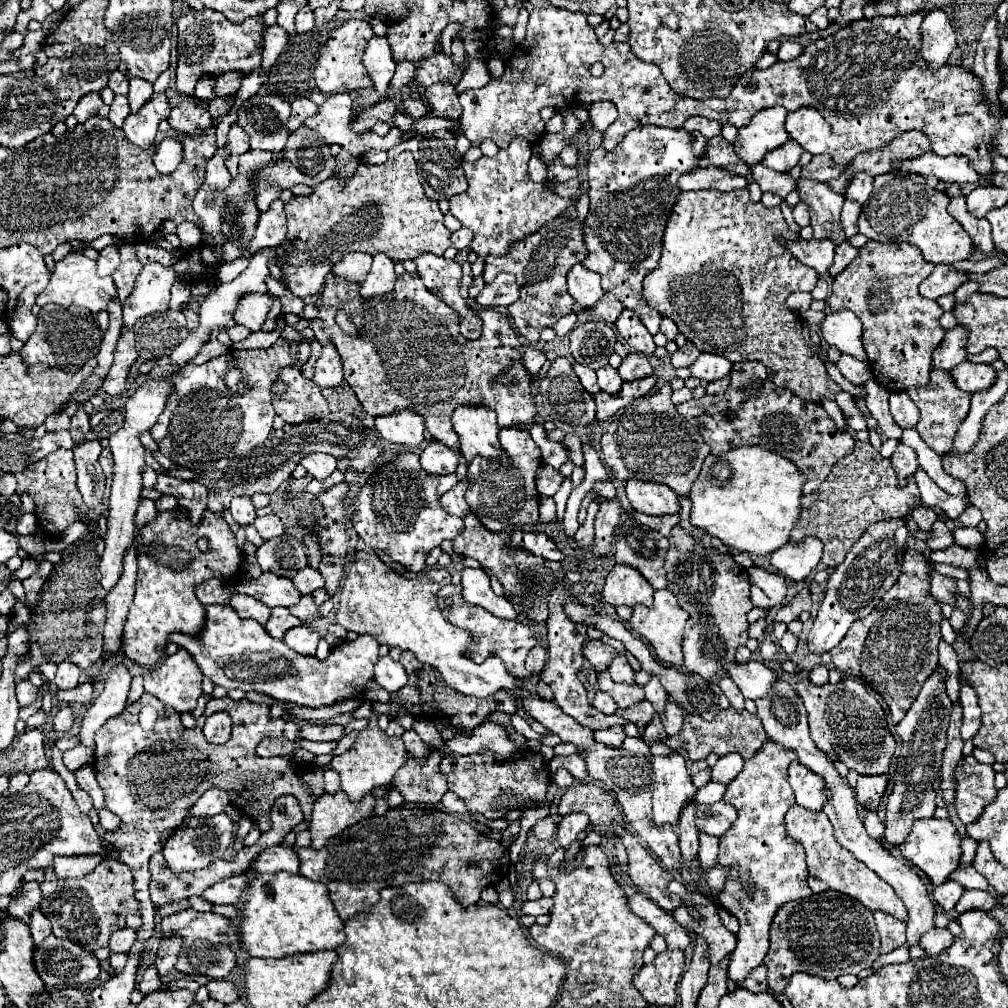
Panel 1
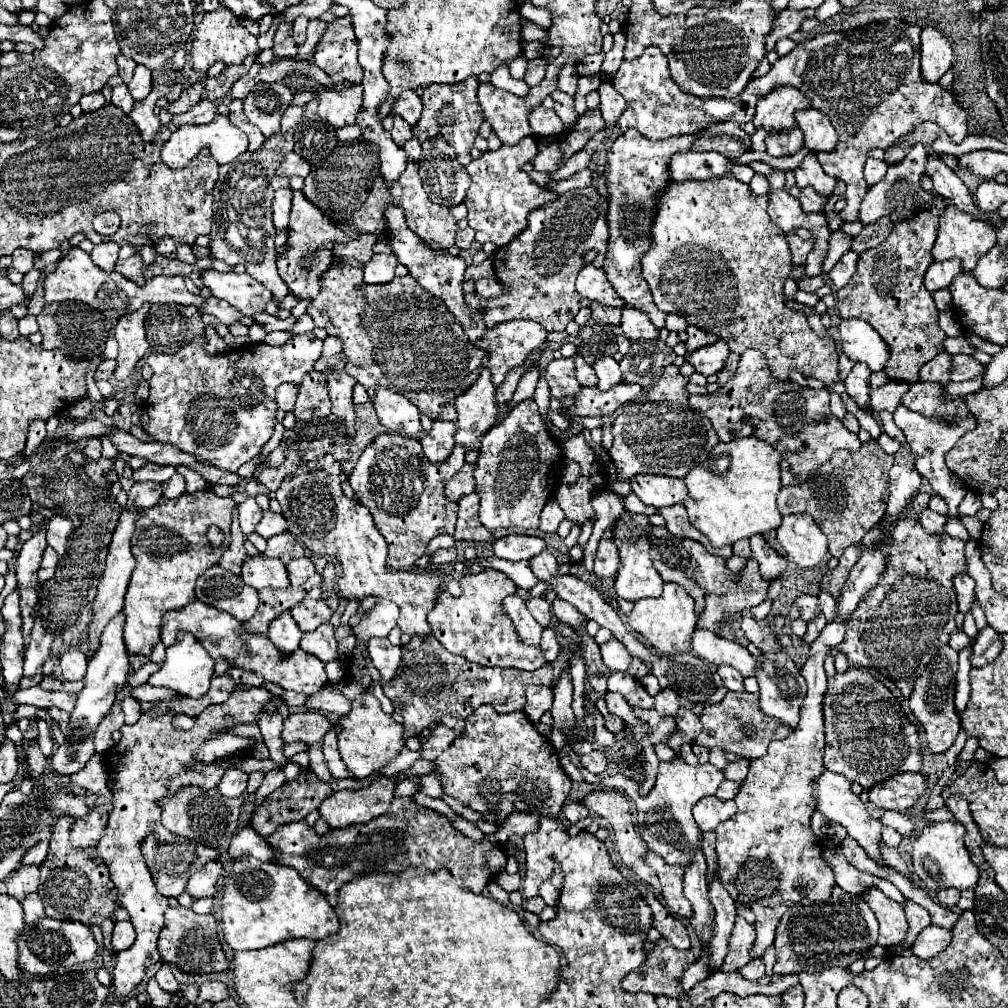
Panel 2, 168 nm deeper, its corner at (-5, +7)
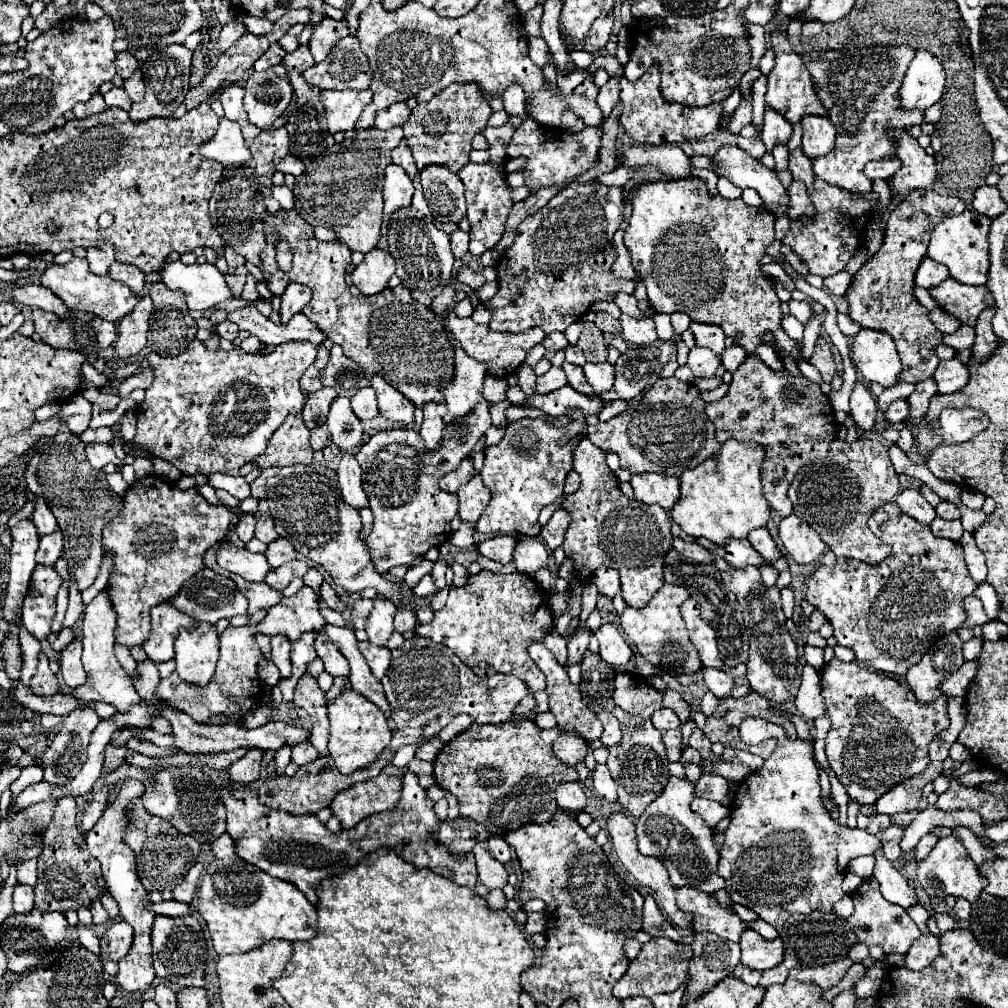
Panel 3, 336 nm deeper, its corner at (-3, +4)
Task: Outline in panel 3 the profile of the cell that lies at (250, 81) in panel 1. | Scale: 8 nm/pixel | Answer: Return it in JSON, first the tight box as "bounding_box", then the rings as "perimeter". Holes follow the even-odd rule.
{"bounding_box":[245,16,271,34],"perimeter":[[[247,16],[245,18],[245,24],[247,24],[247,30],[251,34],[269,34],[271,32],[271,22],[269,20],[263,20],[263,18],[253,18],[253,16]]]}

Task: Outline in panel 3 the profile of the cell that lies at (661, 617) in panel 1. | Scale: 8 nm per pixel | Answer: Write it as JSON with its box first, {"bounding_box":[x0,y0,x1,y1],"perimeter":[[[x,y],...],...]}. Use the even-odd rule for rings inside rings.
{"bounding_box":[621,584,701,672],"perimeter":[[[663,584],[663,588],[653,596],[653,600],[645,608],[631,608],[627,606],[621,614],[621,628],[627,634],[627,638],[639,648],[641,656],[663,668],[669,670],[673,666],[679,666],[683,672],[697,672],[701,668],[701,660],[697,654],[697,648],[691,644],[687,636],[685,622],[681,618],[681,604],[689,598],[689,592],[675,584]]]}

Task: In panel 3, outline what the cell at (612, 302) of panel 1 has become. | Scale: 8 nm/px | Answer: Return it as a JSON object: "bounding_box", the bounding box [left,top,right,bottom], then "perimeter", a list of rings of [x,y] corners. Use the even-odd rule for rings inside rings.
{"bounding_box":[595,314,621,334],"perimeter":[[[597,314],[595,324],[601,332],[609,332],[609,334],[619,334],[621,332],[621,324],[617,318],[611,318],[609,314]]]}

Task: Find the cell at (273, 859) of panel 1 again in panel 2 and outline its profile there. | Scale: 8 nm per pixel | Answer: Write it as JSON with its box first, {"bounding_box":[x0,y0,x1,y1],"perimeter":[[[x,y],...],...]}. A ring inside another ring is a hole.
{"bounding_box":[229,827,273,861],"perimeter":[[[243,827],[235,833],[235,837],[229,843],[229,855],[233,859],[241,857],[241,855],[253,855],[259,861],[273,861],[273,851],[267,845],[267,841],[263,837],[259,837],[253,827]]]}

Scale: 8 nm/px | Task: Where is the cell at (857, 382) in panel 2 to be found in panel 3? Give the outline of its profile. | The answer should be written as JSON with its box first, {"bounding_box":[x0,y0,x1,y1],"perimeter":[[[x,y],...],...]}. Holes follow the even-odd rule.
{"bounding_box":[851,382,877,430],"perimeter":[[[855,382],[851,392],[851,418],[863,430],[871,430],[877,418],[877,406],[871,396],[871,390],[863,382]]]}

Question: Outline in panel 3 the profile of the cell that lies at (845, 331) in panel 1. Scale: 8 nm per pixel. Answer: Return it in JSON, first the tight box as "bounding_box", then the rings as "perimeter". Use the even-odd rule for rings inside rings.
{"bounding_box":[851,330,901,388],"perimeter":[[[859,330],[851,342],[851,360],[867,382],[879,382],[885,388],[897,384],[901,360],[885,332]]]}

